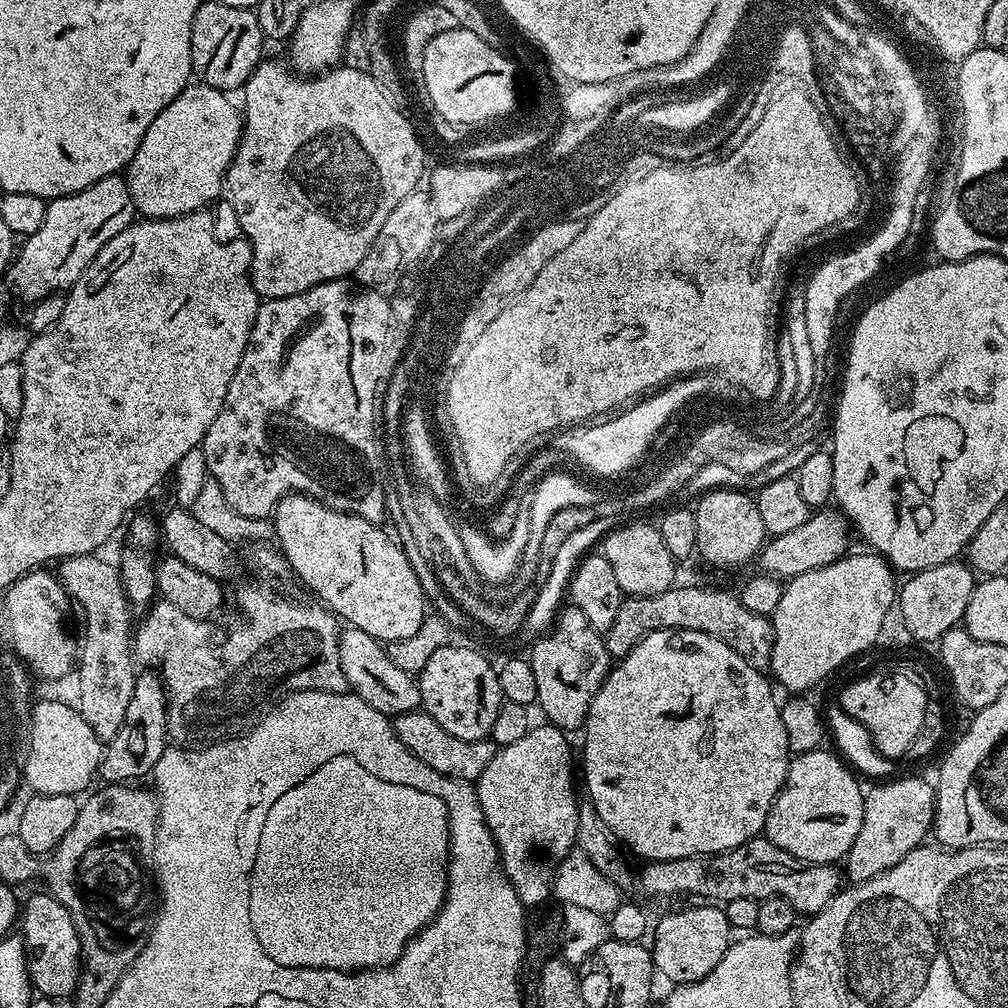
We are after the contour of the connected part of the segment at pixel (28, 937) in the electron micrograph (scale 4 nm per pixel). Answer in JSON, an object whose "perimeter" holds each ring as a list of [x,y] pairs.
{"perimeter":[[[41,890],[25,904],[23,901],[18,928],[21,928],[24,951],[28,953],[28,979],[33,989],[44,998],[71,997],[76,991],[76,983],[80,981],[82,949],[70,910],[66,910],[66,906],[62,906],[62,902],[55,900],[47,891]]]}

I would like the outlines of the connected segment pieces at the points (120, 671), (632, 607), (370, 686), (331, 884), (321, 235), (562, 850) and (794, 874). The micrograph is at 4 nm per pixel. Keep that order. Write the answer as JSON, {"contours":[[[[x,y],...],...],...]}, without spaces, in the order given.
{"contours":[[[[93,554],[61,560],[58,575],[60,585],[67,590],[69,597],[84,607],[84,640],[82,636],[78,663],[74,669],[75,703],[82,718],[90,722],[90,730],[94,730],[101,742],[107,742],[116,737],[118,730],[122,730],[126,706],[130,706],[130,694],[134,694],[138,668],[134,663],[134,609],[128,603],[119,567],[102,557],[103,555]]],[[[688,584],[685,588],[673,586],[662,594],[653,596],[629,596],[618,610],[618,618],[614,618],[614,626],[603,633],[604,645],[609,656],[623,658],[634,650],[634,646],[647,632],[681,628],[682,630],[698,630],[702,634],[710,634],[718,638],[718,642],[726,642],[730,650],[742,654],[750,666],[761,670],[767,669],[772,662],[772,621],[769,617],[759,616],[746,606],[742,606],[739,595],[735,591],[727,592],[724,588],[699,588],[696,584]]],[[[348,626],[341,631],[340,665],[342,674],[346,674],[349,689],[366,702],[370,702],[370,706],[374,706],[374,710],[378,710],[383,716],[395,718],[417,711],[421,707],[417,677],[394,666],[394,662],[390,662],[388,657],[387,647],[370,634],[366,634],[366,630]]],[[[338,752],[326,756],[320,764],[316,764],[308,774],[304,774],[292,786],[286,786],[276,798],[270,802],[260,830],[258,842],[254,842],[254,856],[246,874],[246,902],[248,902],[248,924],[252,936],[260,952],[278,968],[284,970],[290,964],[328,964],[328,966],[356,966],[358,974],[378,974],[388,972],[394,974],[400,960],[408,952],[408,948],[424,936],[436,922],[442,922],[442,914],[450,900],[452,888],[452,864],[454,864],[454,826],[452,826],[452,810],[446,796],[428,792],[424,788],[412,784],[396,784],[392,780],[382,778],[372,772],[358,760],[354,754]]],[[[261,59],[260,64],[252,76],[244,83],[242,95],[242,135],[240,145],[232,164],[228,167],[228,174],[224,178],[226,200],[233,204],[234,211],[238,214],[238,223],[243,232],[243,239],[248,241],[252,248],[252,285],[256,295],[264,300],[277,300],[290,298],[294,294],[302,294],[319,284],[331,280],[342,280],[351,277],[356,267],[366,258],[372,249],[372,243],[378,238],[378,230],[382,230],[382,222],[390,218],[390,210],[402,202],[411,192],[421,187],[424,172],[424,148],[421,137],[411,139],[410,133],[403,127],[401,114],[394,110],[386,94],[381,90],[378,81],[368,72],[359,72],[357,68],[337,66],[323,74],[305,78],[300,74],[287,76],[284,68],[276,60]]],[[[540,722],[540,725],[529,727],[526,734],[522,734],[522,738],[518,738],[518,742],[510,742],[509,744],[497,747],[494,758],[490,762],[490,766],[486,766],[486,770],[482,770],[482,774],[474,781],[476,797],[480,803],[480,809],[484,815],[484,824],[490,830],[490,834],[494,838],[496,848],[500,851],[500,858],[504,865],[504,873],[508,875],[508,880],[512,883],[512,889],[518,894],[518,898],[526,906],[540,906],[545,903],[544,900],[551,892],[554,892],[554,877],[556,870],[560,864],[567,858],[568,853],[573,851],[576,844],[576,831],[578,830],[578,814],[581,805],[576,804],[576,784],[572,781],[572,748],[568,745],[569,737],[564,729],[555,728],[553,724]]],[[[757,838],[725,852],[654,860],[643,866],[645,868],[640,872],[640,888],[648,896],[700,895],[700,898],[708,902],[727,902],[734,898],[761,901],[780,896],[797,914],[822,911],[842,888],[842,872],[836,864],[798,866],[794,857],[775,848],[767,838]]]]}

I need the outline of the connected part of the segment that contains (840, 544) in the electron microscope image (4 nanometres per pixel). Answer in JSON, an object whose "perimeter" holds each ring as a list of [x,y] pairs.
{"perimeter":[[[839,510],[828,511],[813,511],[808,520],[802,522],[802,526],[797,526],[795,530],[789,530],[786,534],[771,537],[760,549],[759,571],[773,578],[791,578],[798,574],[806,574],[806,570],[818,570],[822,566],[830,566],[830,562],[845,555],[849,551],[850,521]]]}

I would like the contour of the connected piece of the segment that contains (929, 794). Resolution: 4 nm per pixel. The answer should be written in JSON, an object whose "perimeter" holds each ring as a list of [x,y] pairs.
{"perimeter":[[[916,776],[901,780],[885,779],[877,788],[868,788],[864,797],[862,826],[850,846],[842,868],[852,884],[861,884],[894,866],[910,850],[925,843],[924,835],[931,833],[936,818],[936,789],[931,783]]]}

